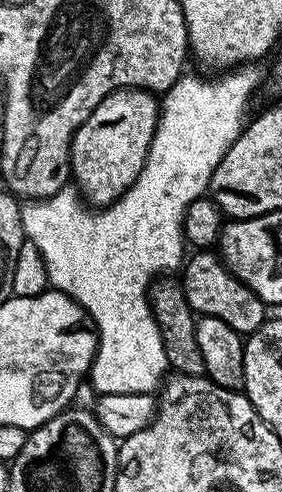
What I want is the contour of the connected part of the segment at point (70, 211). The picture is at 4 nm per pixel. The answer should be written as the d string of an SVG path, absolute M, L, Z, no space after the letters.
M241 67L222 79L200 79L189 74L182 74L175 85L164 92L157 128L143 169L115 202L99 208L87 205L76 186L66 185L59 189L59 193L26 202L21 208L21 224L26 240L31 247L33 243L34 249L41 254L41 263L49 278L48 286L74 299L85 310L97 332L97 352L87 376L88 382L93 382L97 395L147 395L162 386L167 364L159 325L149 307L149 293L158 277L168 276L184 264L187 258L184 224L187 209L191 201L202 198L208 192L215 165L223 161L223 153L227 153L241 135L247 123L245 110L249 107L249 98L253 90L263 83L263 75L253 67Z

